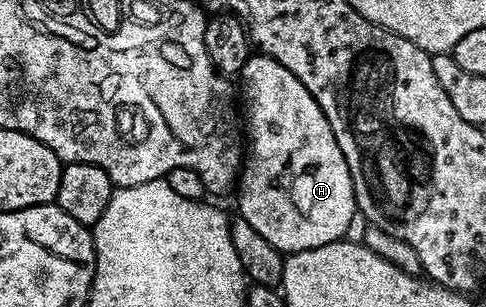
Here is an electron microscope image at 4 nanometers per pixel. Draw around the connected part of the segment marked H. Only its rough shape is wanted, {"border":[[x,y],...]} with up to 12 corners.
{"border":[[252,54],[237,215],[283,254],[343,239],[354,183],[288,66]]}

